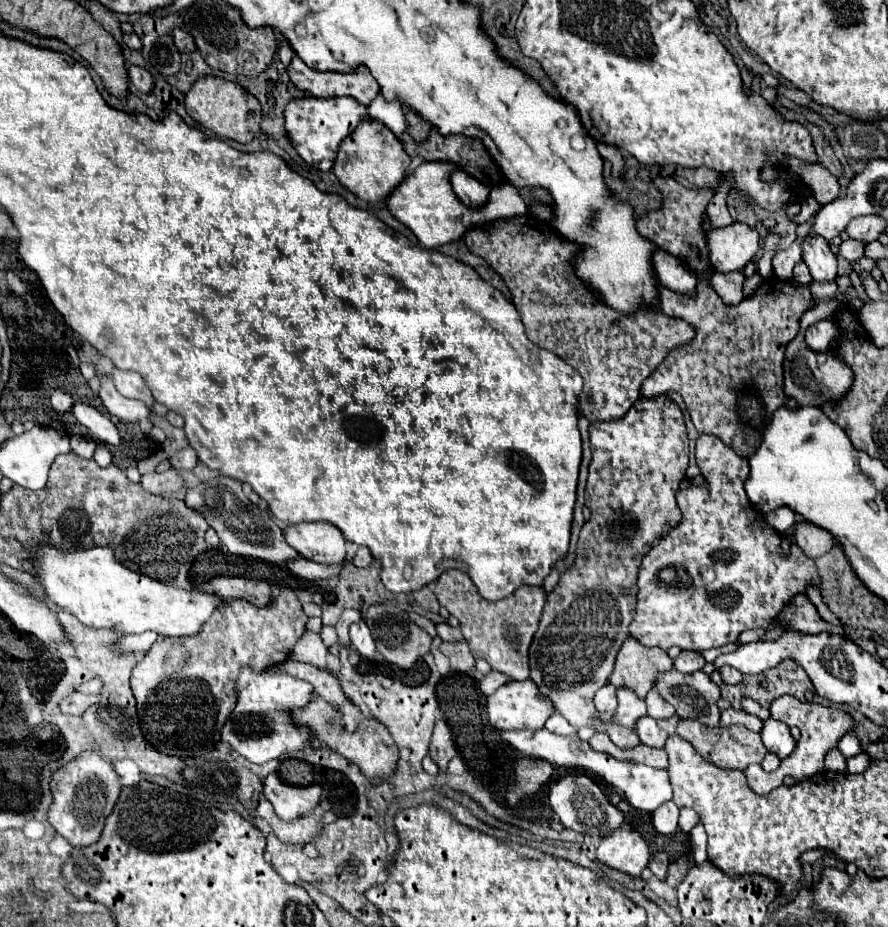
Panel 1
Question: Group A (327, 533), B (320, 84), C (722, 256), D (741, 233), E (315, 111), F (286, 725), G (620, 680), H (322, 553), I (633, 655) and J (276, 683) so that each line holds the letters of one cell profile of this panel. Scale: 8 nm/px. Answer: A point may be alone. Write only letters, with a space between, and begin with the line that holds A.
A H
B
C D
E
F J
G I

